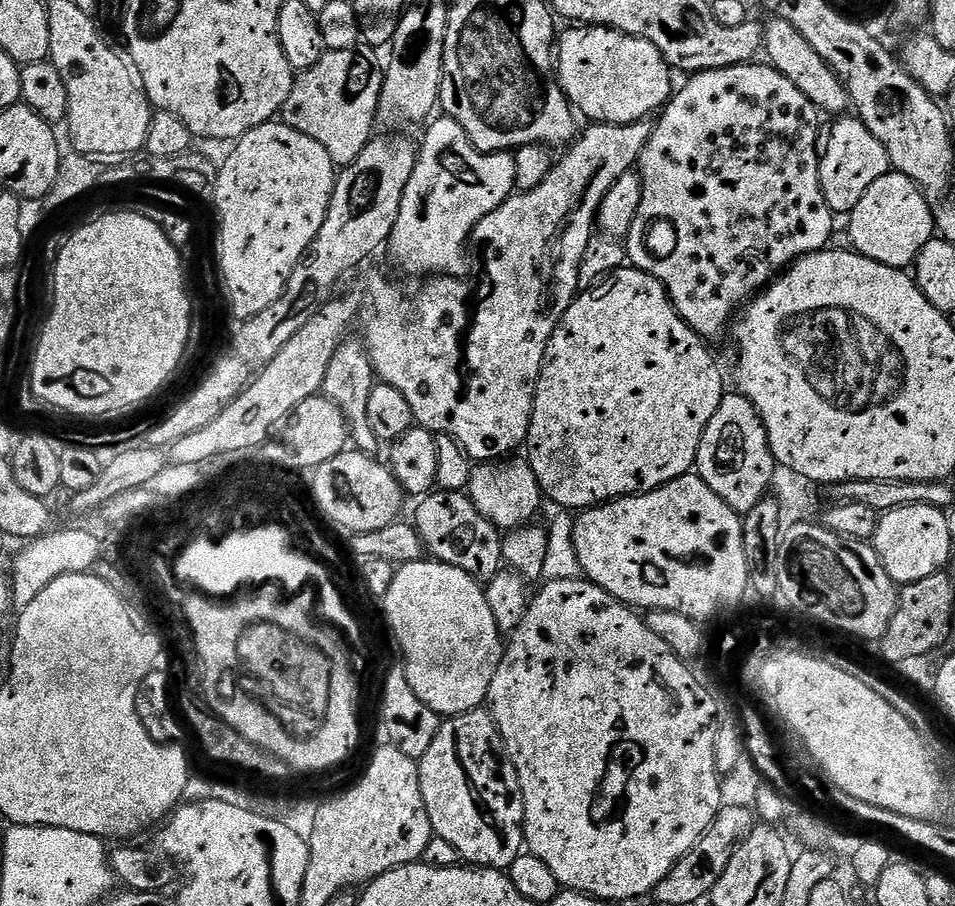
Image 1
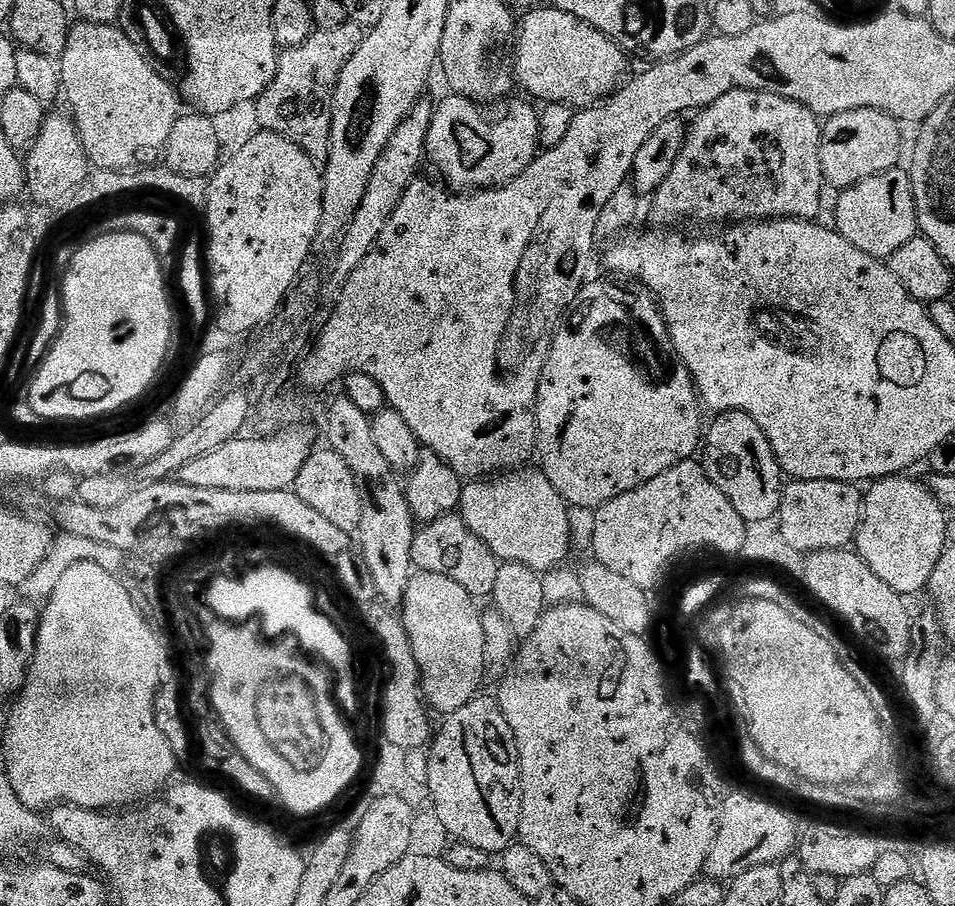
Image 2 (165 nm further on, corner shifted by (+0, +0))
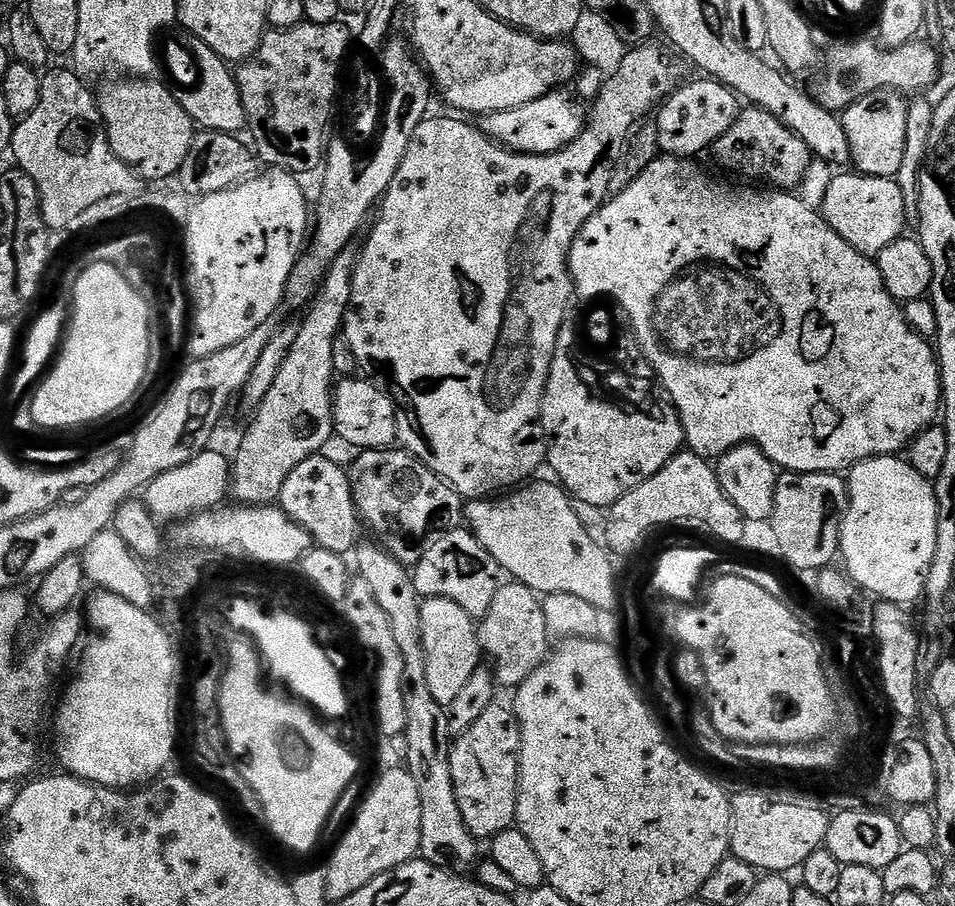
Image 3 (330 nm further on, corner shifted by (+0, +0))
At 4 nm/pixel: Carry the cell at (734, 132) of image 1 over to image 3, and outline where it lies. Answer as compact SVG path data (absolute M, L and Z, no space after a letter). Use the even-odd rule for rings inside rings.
M755 106L747 110L749 112L741 111L730 130L726 130L722 139L716 141L714 153L716 152L717 162L732 172L741 172L748 182L763 182L776 190L799 189L803 176L814 159L806 142L802 142L802 138L795 136L781 120L770 113Z

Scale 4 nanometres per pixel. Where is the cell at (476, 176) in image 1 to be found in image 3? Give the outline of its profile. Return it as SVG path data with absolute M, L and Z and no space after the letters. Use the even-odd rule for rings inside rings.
M568 90L549 92L547 96L514 110L489 112L483 117L484 133L493 140L509 147L514 152L529 156L545 156L565 148L574 138L578 138L586 123L586 108L583 108Z

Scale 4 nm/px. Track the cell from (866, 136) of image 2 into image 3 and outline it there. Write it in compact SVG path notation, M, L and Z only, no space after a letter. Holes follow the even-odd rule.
M891 90L869 92L853 99L843 109L842 119L848 145L852 151L852 164L857 173L865 176L894 178L902 166L902 150L906 150L906 114L908 104L901 93Z

